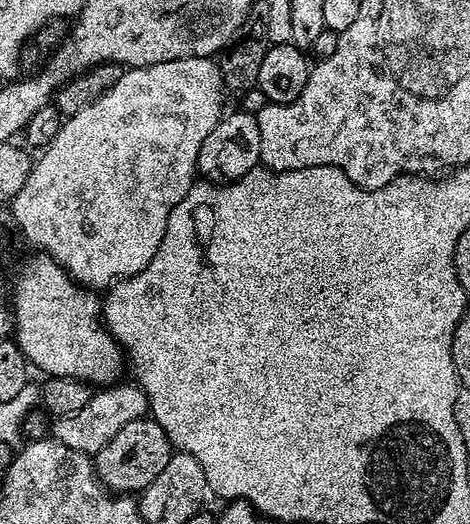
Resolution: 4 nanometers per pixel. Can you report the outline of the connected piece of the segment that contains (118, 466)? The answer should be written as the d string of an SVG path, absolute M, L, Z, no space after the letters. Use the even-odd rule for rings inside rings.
M144 418L129 422L125 430L120 430L113 442L106 444L93 457L95 475L104 488L115 494L139 494L165 470L173 454L173 441L161 430L154 418Z

